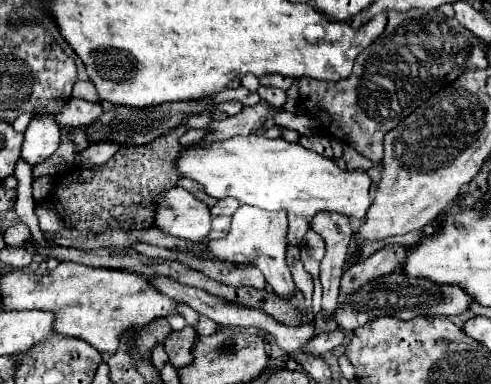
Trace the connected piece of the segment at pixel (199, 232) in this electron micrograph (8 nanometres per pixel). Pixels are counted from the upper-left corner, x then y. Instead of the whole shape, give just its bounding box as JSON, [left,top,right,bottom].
[154,188,212,242]

